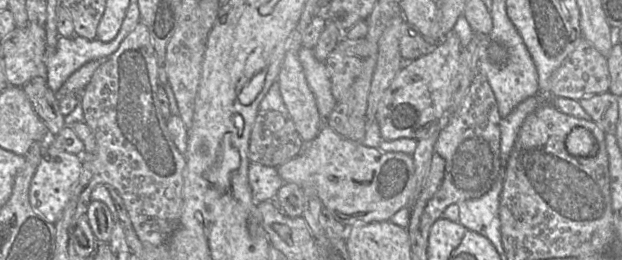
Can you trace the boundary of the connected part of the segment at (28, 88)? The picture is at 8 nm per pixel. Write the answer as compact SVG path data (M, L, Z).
M39 76L34 77L22 86L34 111L45 123L49 135L58 134L65 124L65 116L59 108L59 100L47 85L47 81Z

